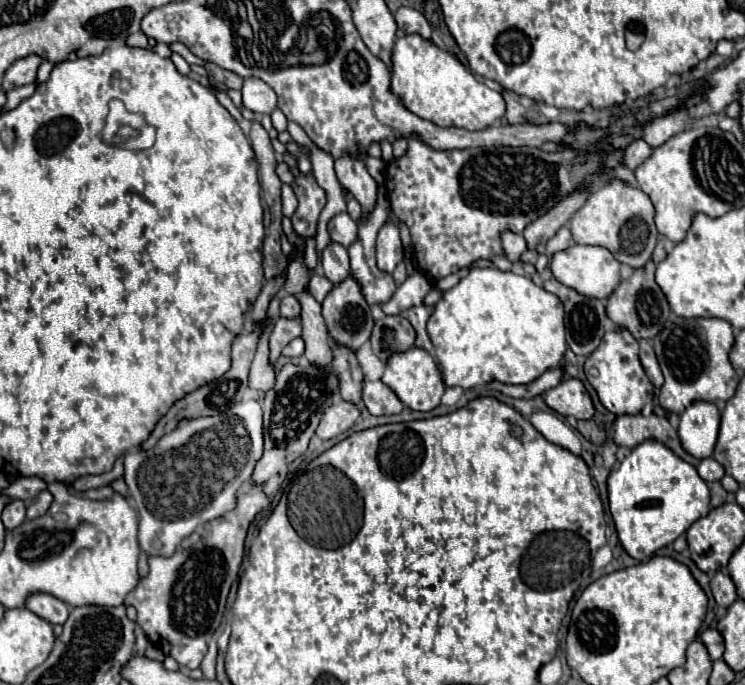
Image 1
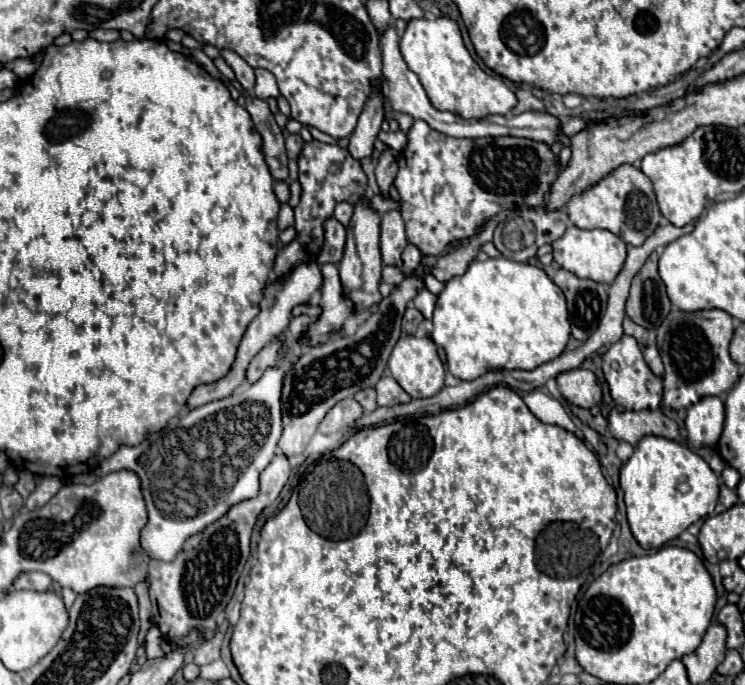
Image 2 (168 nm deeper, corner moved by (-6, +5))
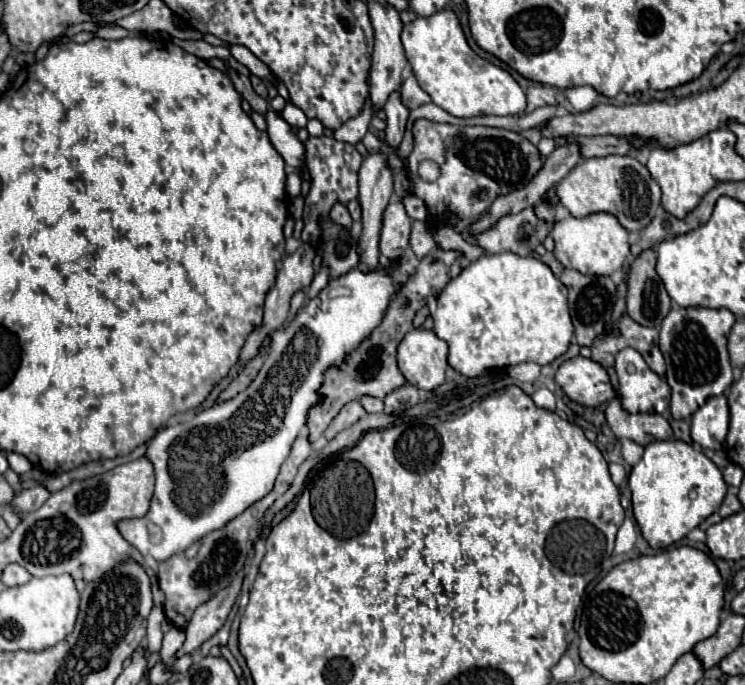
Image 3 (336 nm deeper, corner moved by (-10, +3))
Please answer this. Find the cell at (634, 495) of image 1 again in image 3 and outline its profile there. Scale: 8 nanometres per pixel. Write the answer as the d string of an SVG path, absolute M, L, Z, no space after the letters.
M682 440L652 442L646 446L642 460L632 468L628 480L636 522L642 536L654 550L668 548L682 540L692 528L714 514L728 488L722 478L722 470L700 450Z

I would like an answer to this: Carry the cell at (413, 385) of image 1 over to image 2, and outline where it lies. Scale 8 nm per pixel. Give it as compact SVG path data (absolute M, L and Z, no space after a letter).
M402 336L394 350L392 350L392 356L388 360L388 370L392 374L392 378L416 400L420 398L432 398L436 396L442 388L444 388L444 364L442 360L438 358L438 352L436 352L436 344L430 340L430 338L416 338L416 336Z

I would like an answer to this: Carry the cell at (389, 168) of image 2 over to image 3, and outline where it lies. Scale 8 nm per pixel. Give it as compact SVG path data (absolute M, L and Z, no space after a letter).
M394 90L390 94L388 102L384 104L384 112L386 112L386 142L388 142L386 154L390 154L390 166L400 168L402 160L394 154L392 148L402 142L402 136L404 136L406 124L408 124L408 116L410 116L410 110L402 104L400 90Z

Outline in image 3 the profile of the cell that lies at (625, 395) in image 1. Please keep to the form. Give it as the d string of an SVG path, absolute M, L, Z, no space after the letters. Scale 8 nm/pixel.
M620 350L614 368L626 412L665 412L670 400L670 386L642 362L642 356L636 350Z

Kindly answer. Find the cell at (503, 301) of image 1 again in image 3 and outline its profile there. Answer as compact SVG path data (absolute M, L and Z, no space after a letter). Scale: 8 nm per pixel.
M512 252L482 254L470 262L454 280L446 284L438 296L438 308L434 312L434 334L448 342L448 364L466 378L484 374L486 370L508 368L520 362L536 362L540 366L550 364L562 356L572 338L572 320L566 304L566 286L552 274L552 270L534 256L518 256Z

